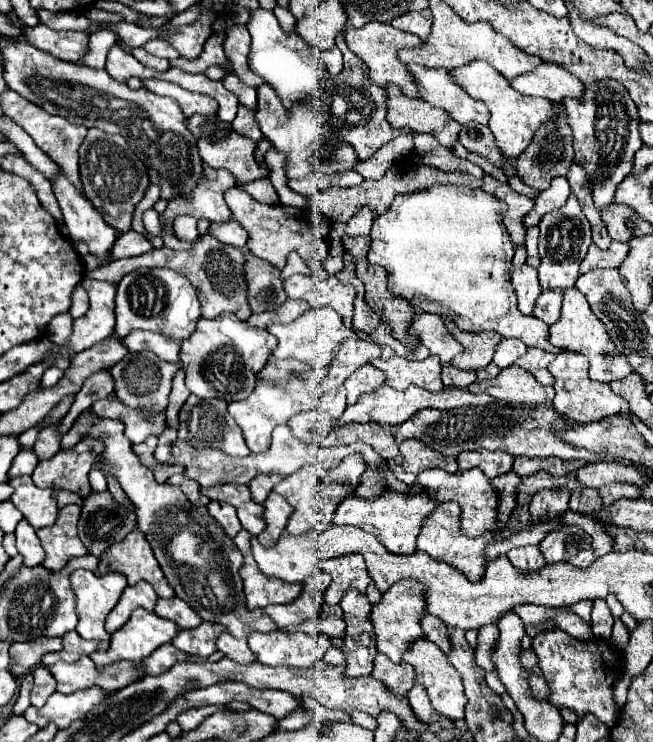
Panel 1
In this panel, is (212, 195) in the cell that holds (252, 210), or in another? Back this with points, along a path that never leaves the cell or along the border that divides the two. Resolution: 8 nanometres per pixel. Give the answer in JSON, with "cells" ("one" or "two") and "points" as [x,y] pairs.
{"cells":"two","points":[[231,220],[231,211],[230,209],[228,209],[228,206],[224,201],[224,193],[228,189],[230,189],[230,187],[237,186]]}

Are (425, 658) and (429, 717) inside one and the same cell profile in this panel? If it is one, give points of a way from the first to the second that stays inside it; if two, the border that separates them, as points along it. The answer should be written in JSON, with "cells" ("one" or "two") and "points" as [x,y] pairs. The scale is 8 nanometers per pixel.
{"cells":"two","points":[[415,684],[422,685],[422,687],[426,689],[426,693],[428,694],[430,703],[432,704],[432,707],[439,713],[440,717]]}

